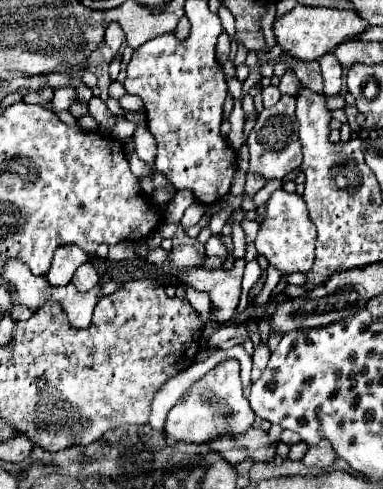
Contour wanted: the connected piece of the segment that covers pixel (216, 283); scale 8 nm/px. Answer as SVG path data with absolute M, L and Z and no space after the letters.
M235 261L231 271L207 271L193 269L187 285L197 291L205 291L211 297L211 307L215 309L215 323L225 325L233 319L241 295L241 277L245 261Z

